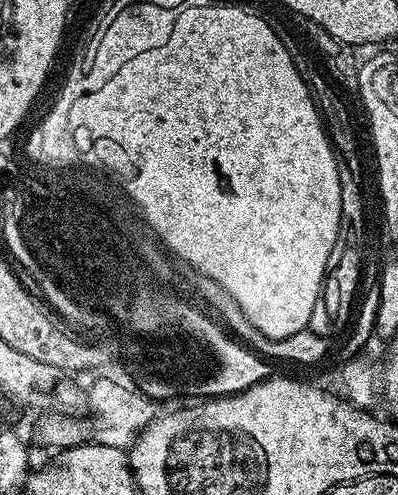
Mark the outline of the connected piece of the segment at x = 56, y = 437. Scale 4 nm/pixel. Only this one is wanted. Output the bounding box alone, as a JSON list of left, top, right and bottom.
[39,377,157,451]

